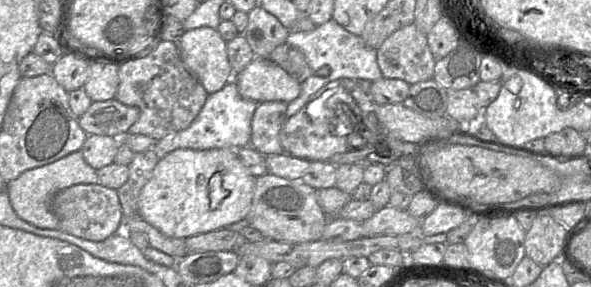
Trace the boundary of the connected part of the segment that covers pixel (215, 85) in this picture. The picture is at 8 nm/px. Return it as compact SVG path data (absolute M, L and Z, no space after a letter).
M207 26L185 31L177 42L182 62L208 94L221 90L233 78L226 43L217 29Z

